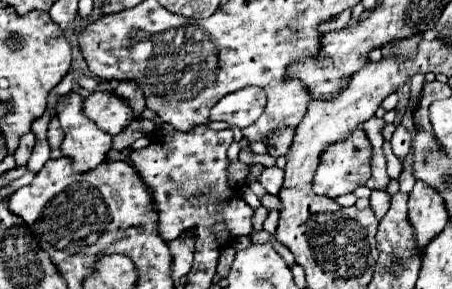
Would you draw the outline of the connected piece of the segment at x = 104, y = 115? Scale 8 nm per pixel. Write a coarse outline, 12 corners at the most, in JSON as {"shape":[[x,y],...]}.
{"shape":[[93,92],[83,114],[119,134],[133,110],[111,92]]}

